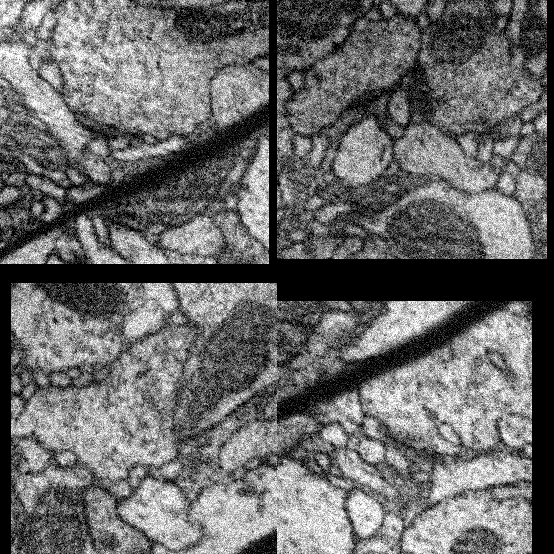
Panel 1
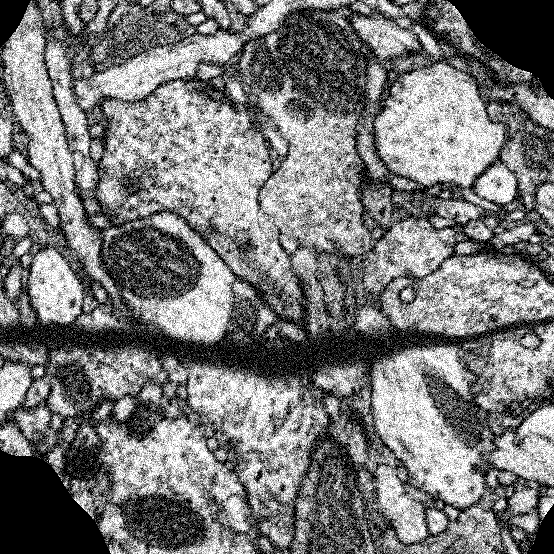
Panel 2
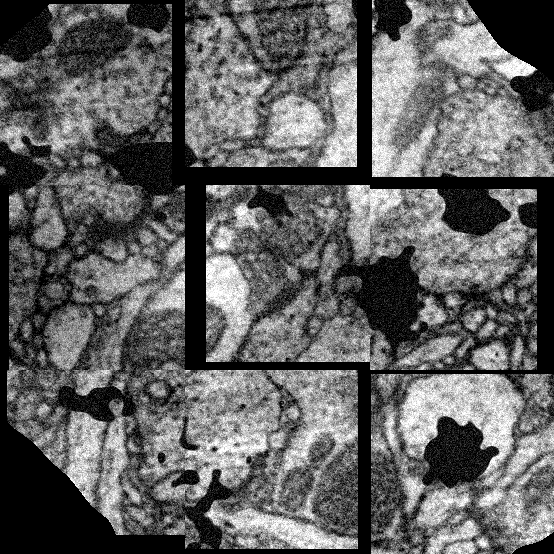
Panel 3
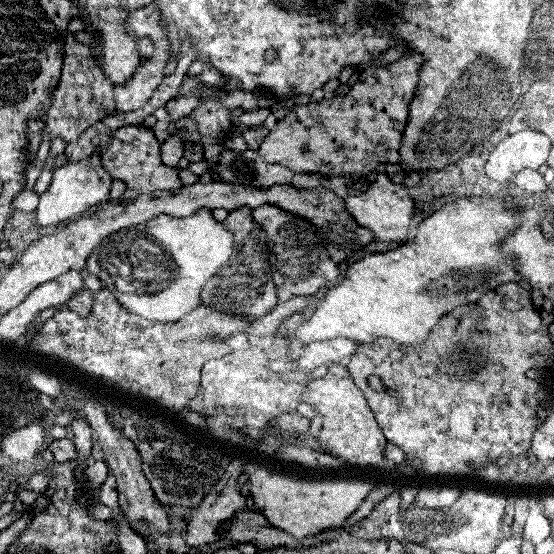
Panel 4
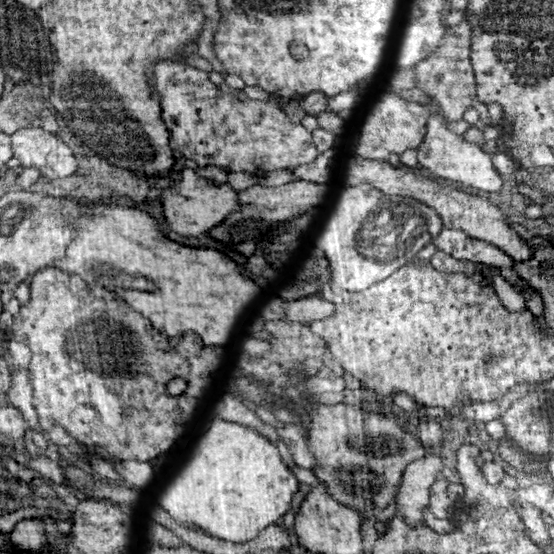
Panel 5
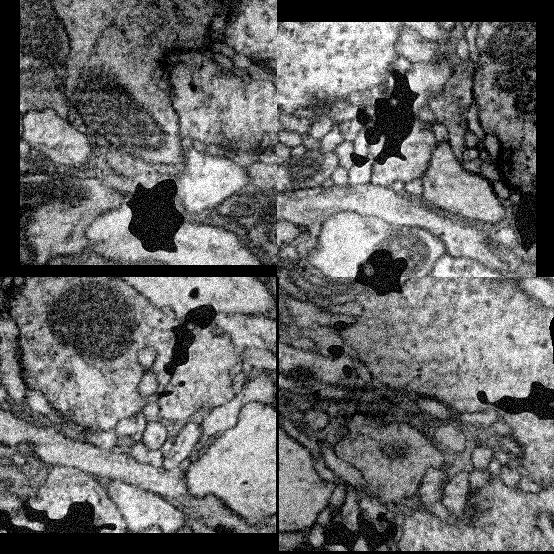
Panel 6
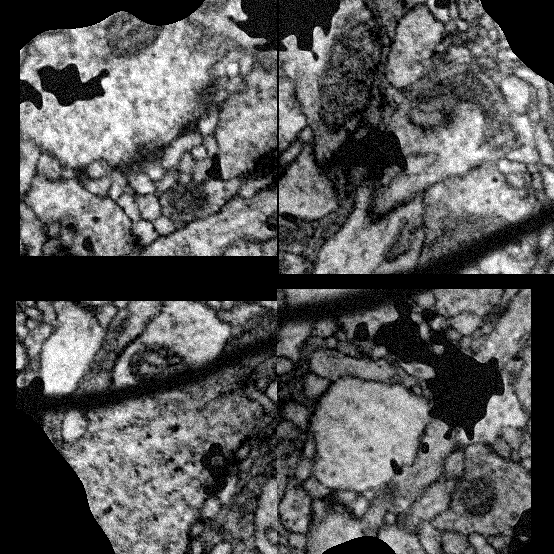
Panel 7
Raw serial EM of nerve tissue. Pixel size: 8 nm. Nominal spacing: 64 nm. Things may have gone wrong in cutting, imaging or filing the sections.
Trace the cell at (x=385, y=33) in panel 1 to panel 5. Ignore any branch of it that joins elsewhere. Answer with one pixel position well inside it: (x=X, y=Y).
(x=445, y=78)

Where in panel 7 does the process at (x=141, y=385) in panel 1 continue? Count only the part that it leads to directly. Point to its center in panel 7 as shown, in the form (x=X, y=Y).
(x=255, y=127)

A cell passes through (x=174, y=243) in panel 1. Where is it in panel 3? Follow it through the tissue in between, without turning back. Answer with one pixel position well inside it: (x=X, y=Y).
(x=437, y=508)

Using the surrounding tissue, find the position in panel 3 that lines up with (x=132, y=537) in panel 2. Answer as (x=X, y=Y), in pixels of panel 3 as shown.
(x=71, y=30)

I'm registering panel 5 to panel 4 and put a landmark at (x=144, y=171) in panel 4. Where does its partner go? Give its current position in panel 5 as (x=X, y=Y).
(x=380, y=144)

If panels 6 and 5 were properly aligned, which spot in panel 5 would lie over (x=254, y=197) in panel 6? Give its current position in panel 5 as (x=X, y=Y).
(x=260, y=220)

